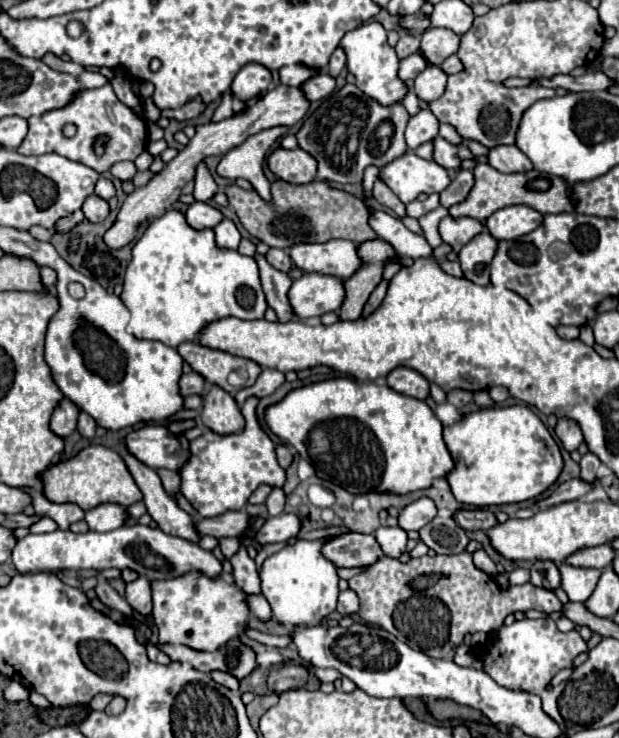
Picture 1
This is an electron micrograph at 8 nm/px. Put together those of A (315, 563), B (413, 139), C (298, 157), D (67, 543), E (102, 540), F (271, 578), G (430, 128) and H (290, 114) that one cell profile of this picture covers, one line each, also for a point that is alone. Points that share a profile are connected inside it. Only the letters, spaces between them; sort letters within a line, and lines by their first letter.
A F
B G
C
D E
H

